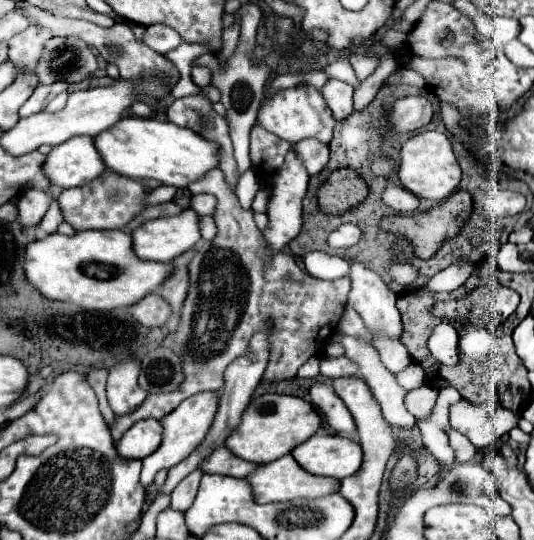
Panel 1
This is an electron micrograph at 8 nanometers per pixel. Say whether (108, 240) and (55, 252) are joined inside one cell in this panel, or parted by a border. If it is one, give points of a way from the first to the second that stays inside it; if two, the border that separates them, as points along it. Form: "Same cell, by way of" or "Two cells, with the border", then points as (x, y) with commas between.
Same cell, by way of (79, 253)

